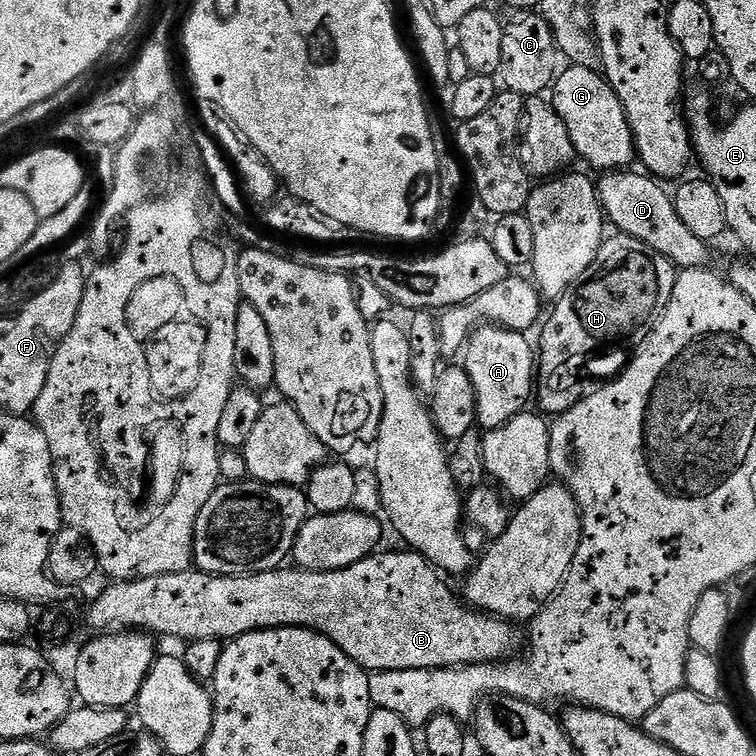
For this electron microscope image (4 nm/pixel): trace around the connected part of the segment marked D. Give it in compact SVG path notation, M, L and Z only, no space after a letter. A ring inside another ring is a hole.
M634 170L603 173L597 181L597 190L605 217L623 235L638 238L658 254L666 257L677 269L703 268L709 262L709 241L698 238L678 218L676 201L665 185L645 173Z

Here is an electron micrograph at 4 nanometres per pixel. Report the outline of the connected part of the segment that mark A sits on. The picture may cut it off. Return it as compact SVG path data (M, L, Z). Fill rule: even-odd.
M481 324L469 336L462 352L462 366L470 374L470 382L474 382L474 398L478 398L476 423L481 429L502 426L533 403L538 352L528 339L525 333L500 324Z

